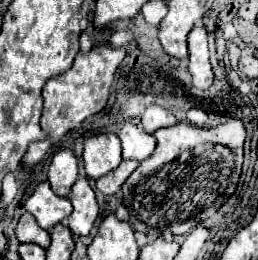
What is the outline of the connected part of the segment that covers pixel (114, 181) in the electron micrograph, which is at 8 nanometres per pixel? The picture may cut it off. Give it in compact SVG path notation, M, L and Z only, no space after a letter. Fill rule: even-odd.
M122 161L114 171L106 173L104 177L100 177L100 179L96 181L98 191L102 191L104 195L114 195L114 193L118 193L120 187L124 185L126 177L128 177L138 165L140 165L138 161Z

